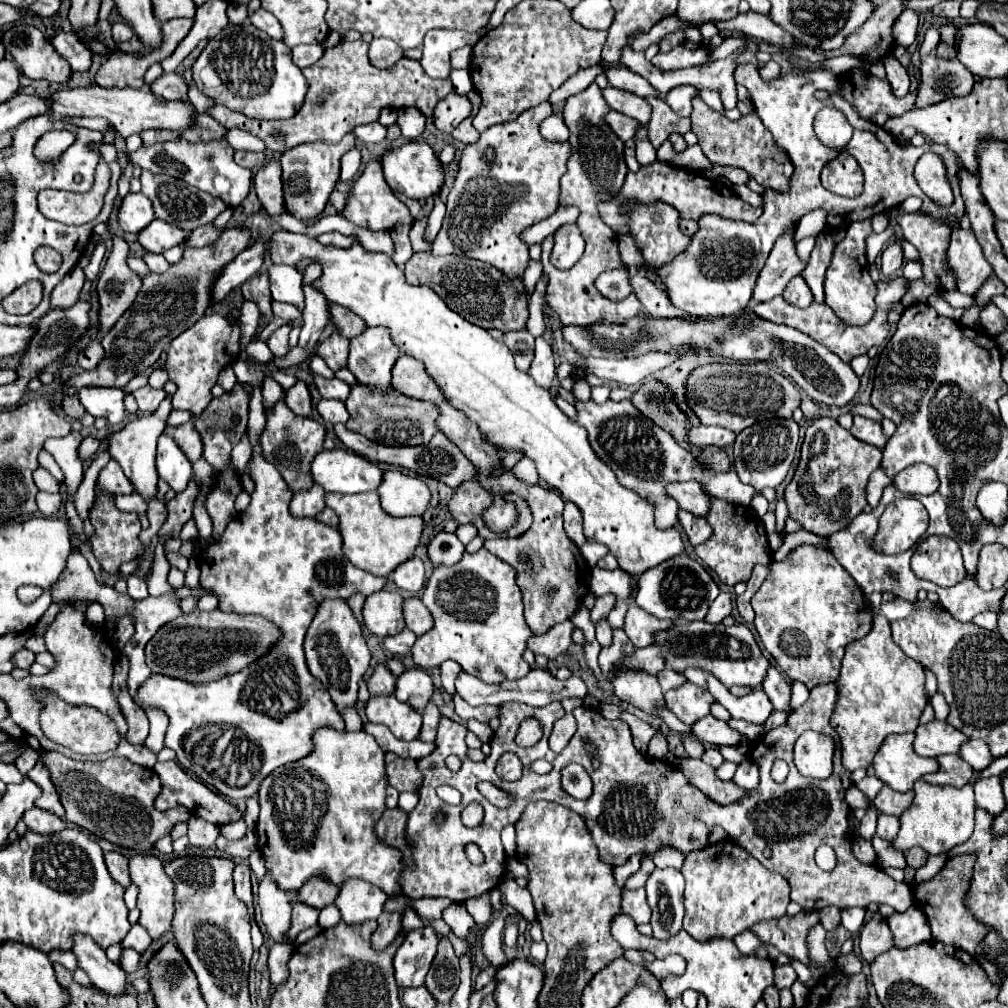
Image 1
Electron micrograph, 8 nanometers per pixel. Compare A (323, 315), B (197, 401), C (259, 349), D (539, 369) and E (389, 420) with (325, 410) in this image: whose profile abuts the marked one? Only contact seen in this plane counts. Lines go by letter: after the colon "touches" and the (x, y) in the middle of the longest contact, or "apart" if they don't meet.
A: apart
B: apart
C: apart
D: apart
E: touches (347, 412)

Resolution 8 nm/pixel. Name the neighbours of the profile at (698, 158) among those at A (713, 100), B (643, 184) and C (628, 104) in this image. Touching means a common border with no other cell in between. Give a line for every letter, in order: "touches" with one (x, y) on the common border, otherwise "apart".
A: apart
B: touches (680, 166)
C: apart

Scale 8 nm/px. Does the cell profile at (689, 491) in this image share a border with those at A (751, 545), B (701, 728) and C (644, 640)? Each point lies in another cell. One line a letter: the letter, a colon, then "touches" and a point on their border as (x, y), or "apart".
A: touches (709, 507)
B: apart
C: apart

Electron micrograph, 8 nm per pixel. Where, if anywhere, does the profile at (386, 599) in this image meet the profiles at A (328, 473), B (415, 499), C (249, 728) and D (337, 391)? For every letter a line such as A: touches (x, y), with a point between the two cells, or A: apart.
A: apart
B: apart
C: touches (376, 592)
D: apart

